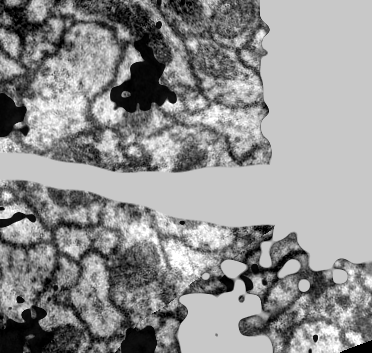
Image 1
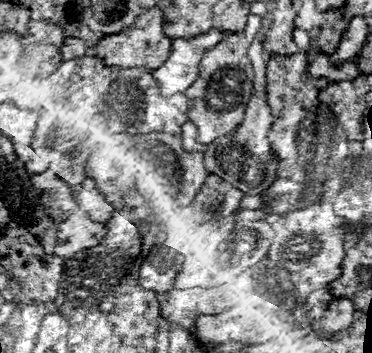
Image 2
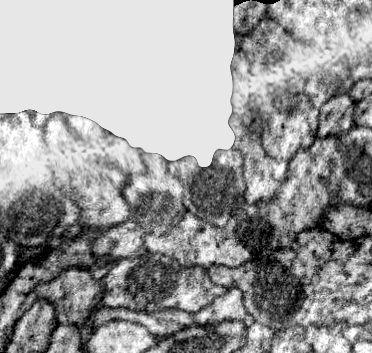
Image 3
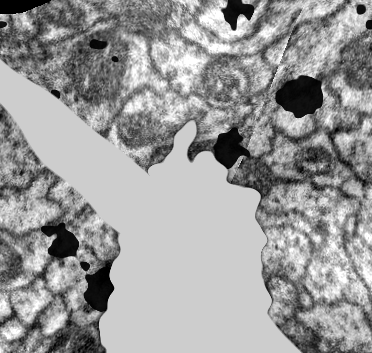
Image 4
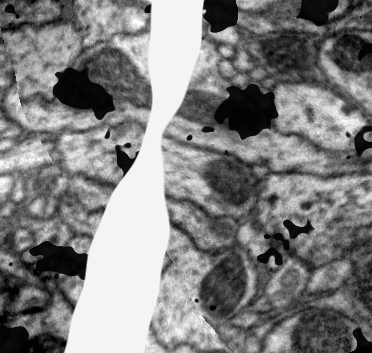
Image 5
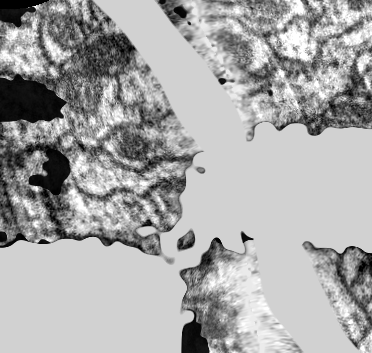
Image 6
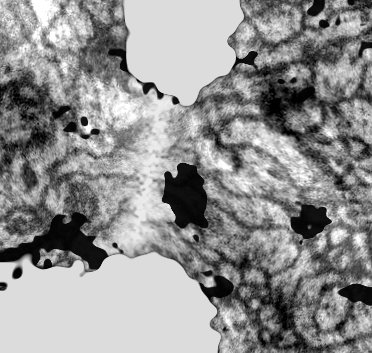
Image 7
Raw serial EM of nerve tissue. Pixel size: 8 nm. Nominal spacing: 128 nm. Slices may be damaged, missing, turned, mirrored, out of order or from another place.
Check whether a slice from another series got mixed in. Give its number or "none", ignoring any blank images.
5

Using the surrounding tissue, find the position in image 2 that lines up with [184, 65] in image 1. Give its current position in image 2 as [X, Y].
[245, 218]

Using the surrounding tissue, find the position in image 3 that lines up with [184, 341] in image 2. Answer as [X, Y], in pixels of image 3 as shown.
[346, 212]

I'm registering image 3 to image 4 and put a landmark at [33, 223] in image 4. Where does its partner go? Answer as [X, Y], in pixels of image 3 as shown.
[315, 200]

